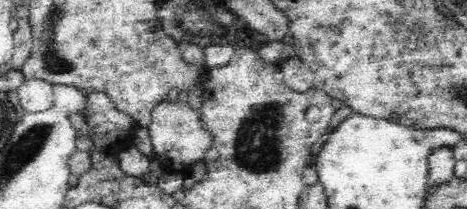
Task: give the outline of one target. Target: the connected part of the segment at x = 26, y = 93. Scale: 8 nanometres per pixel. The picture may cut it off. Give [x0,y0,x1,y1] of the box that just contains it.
[18,79,56,113]

